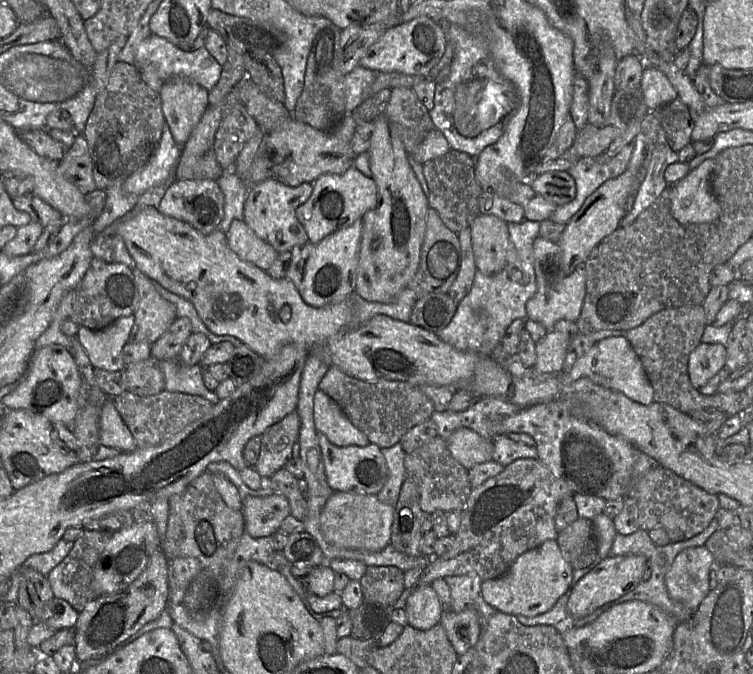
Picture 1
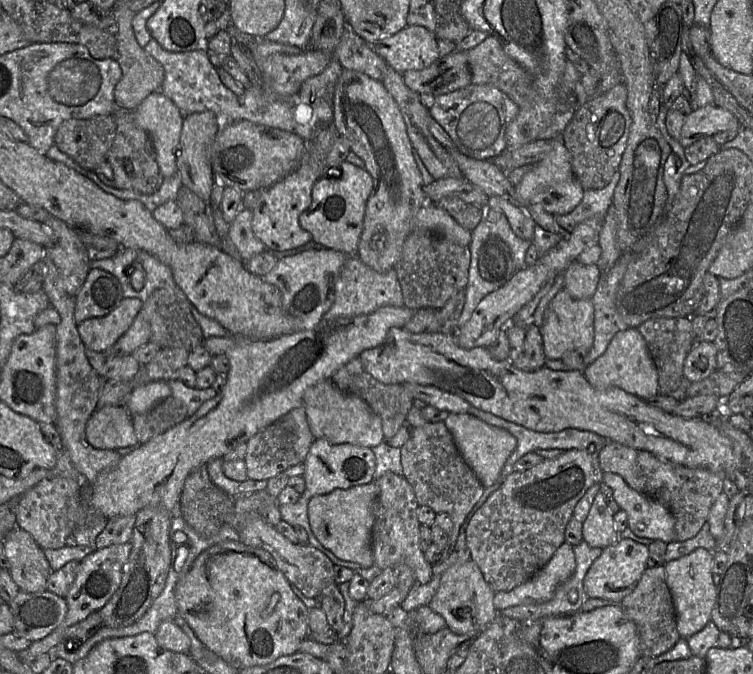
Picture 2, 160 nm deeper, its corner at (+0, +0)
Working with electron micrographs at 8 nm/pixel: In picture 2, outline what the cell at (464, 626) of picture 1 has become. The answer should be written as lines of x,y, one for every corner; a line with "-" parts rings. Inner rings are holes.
471,559
451,566
442,574
439,587
428,606
441,615
447,627
456,634
482,632
498,613
494,606
494,595
495,592
485,580
482,571

